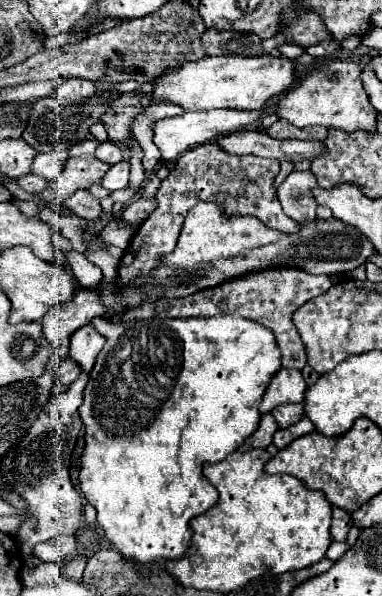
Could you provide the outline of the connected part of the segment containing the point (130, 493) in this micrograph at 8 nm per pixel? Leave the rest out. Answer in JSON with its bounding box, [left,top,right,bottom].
[79,314,281,562]

